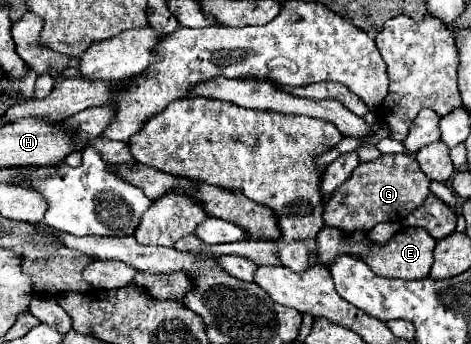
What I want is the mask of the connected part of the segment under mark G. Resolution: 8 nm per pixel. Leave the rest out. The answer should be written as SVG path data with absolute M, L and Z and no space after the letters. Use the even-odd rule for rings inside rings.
M381 155L373 163L359 163L359 167L351 173L351 177L341 183L333 197L325 203L325 225L341 229L341 233L349 235L353 231L367 231L383 221L401 221L409 213L413 213L421 203L431 195L429 179L419 169L415 155Z

